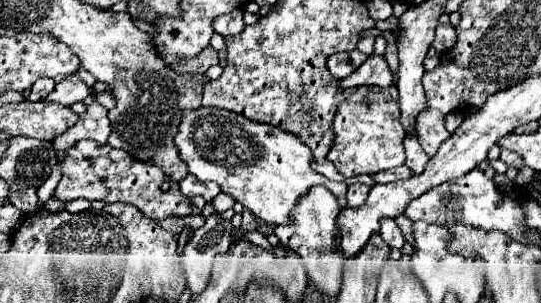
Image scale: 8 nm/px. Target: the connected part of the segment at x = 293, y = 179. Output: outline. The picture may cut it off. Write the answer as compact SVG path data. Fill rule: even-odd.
M202 106L198 110L184 110L180 130L174 136L174 144L178 148L180 158L188 164L190 174L194 174L200 182L216 182L222 192L230 194L236 202L240 202L244 208L248 208L256 218L268 222L268 224L288 224L290 222L290 210L298 202L298 198L314 184L326 184L334 196L338 198L340 206L346 208L346 184L344 182L332 182L324 178L322 174L312 170L312 152L306 144L302 144L294 134L278 130L270 124L260 124L254 120L244 118L242 114L222 110L222 108L208 108Z

